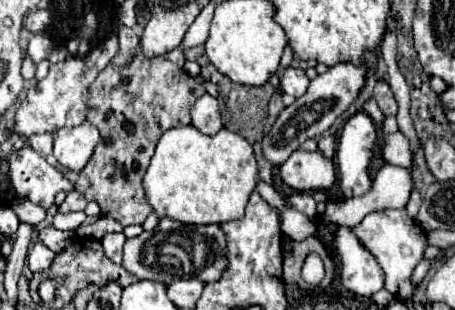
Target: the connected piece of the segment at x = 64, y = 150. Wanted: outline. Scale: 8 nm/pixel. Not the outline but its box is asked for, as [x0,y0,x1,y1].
[55,122,99,172]

